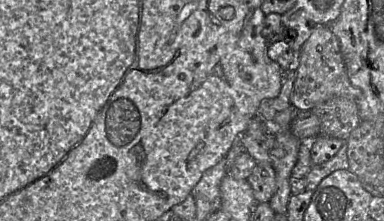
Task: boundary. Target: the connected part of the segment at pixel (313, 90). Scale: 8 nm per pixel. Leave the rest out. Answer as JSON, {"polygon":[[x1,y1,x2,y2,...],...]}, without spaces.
{"polygon":[[318,26,302,46,291,104,297,110,308,111,335,97,358,101,361,90,350,82,337,36,329,26]]}

